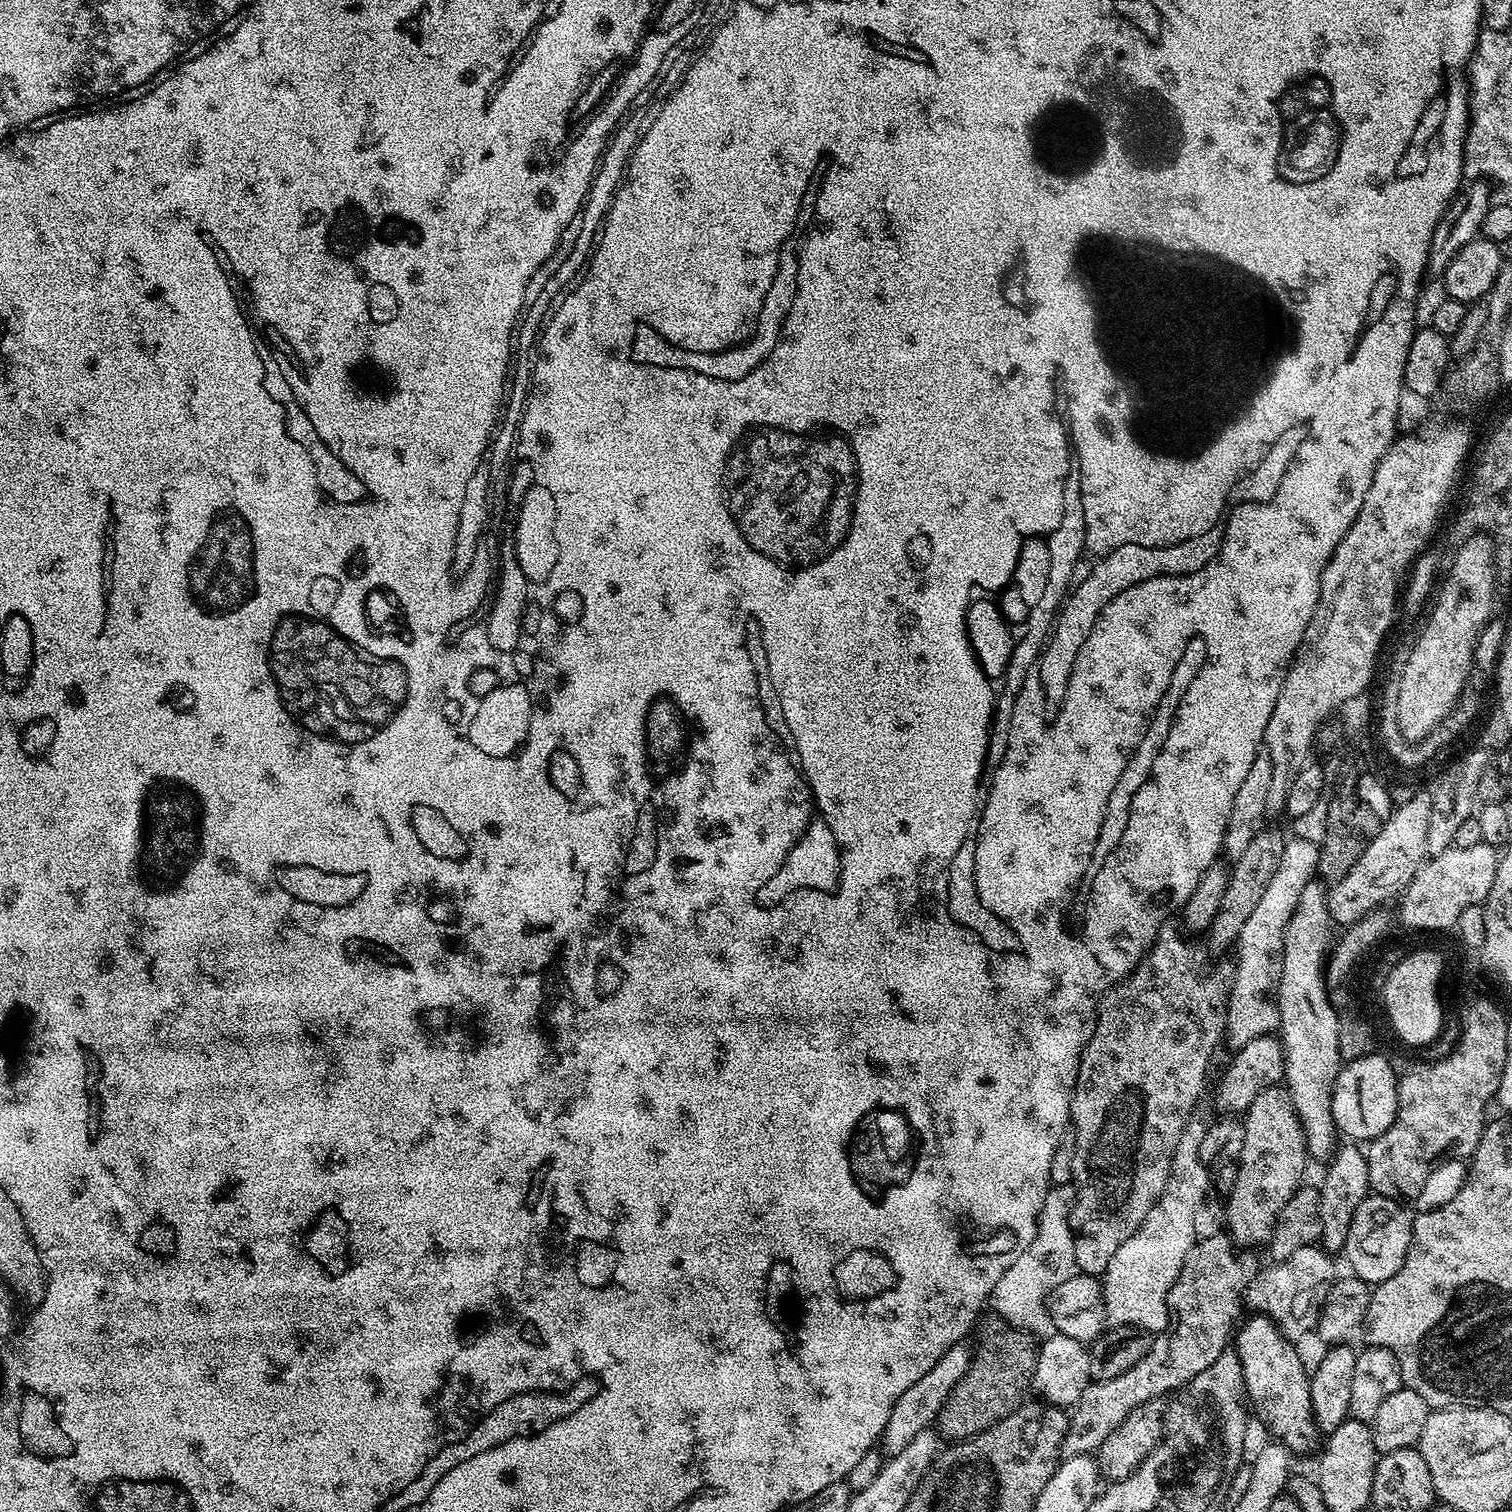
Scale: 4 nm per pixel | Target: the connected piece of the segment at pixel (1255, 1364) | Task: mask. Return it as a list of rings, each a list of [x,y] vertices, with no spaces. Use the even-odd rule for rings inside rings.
[[[1259,1314],[1249,1317],[1234,1332],[1234,1351],[1242,1366],[1247,1403],[1255,1419],[1257,1416],[1258,1419],[1265,1420],[1269,1430],[1276,1435],[1273,1437],[1286,1445],[1289,1452],[1308,1452],[1315,1446],[1316,1436],[1318,1437],[1310,1402],[1309,1369],[1304,1369],[1304,1360],[1296,1349],[1299,1347],[1286,1339],[1272,1320]]]

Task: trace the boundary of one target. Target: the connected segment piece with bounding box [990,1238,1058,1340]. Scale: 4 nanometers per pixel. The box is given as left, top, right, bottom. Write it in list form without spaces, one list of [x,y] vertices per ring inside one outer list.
[[[1032,1239],[1030,1246],[1018,1256],[1014,1265],[1000,1276],[992,1288],[990,1297],[991,1307],[1002,1315],[1009,1327],[1028,1332],[1040,1340],[1053,1335],[1054,1329],[1049,1316],[1048,1300],[1052,1291],[1058,1288],[1056,1282],[1043,1273],[1045,1258],[1044,1240]]]

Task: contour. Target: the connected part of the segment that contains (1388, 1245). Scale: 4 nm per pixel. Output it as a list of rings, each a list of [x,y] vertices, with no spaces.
[[[1370,1194],[1358,1206],[1354,1212],[1354,1219],[1350,1222],[1350,1234],[1346,1234],[1346,1246],[1344,1247],[1343,1259],[1348,1259],[1351,1275],[1362,1278],[1369,1286],[1375,1286],[1386,1282],[1386,1278],[1394,1278],[1398,1270],[1402,1270],[1402,1262],[1406,1262],[1406,1254],[1410,1250],[1412,1241],[1412,1217],[1411,1211],[1407,1212],[1405,1205],[1399,1200],[1391,1200],[1385,1196]]]

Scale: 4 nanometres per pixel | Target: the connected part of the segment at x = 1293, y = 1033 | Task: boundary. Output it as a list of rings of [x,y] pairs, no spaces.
[[[1309,882],[1298,898],[1289,924],[1285,926],[1284,953],[1275,978],[1274,1003],[1279,1012],[1278,1039],[1284,1046],[1282,1084],[1290,1102],[1294,1102],[1294,1110],[1304,1131],[1304,1146],[1313,1161],[1327,1161],[1338,1147],[1338,1133],[1332,1113],[1332,1087],[1342,1067],[1338,1050],[1340,1020],[1336,1016],[1330,988],[1324,985],[1326,957],[1333,943],[1332,931],[1334,925],[1325,885]]]

